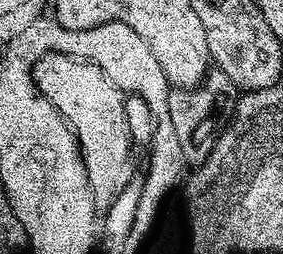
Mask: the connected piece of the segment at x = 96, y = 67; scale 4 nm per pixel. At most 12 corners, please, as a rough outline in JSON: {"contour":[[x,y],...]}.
{"contour":[[55,47],[30,79],[78,149],[109,217],[147,158],[133,90],[98,55]]}

